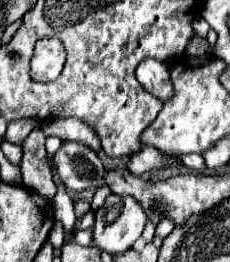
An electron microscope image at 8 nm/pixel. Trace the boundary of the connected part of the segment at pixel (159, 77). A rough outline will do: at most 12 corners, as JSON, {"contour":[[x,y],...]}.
{"contour":[[152,58],[136,68],[138,82],[162,104],[174,86],[164,62]]}

